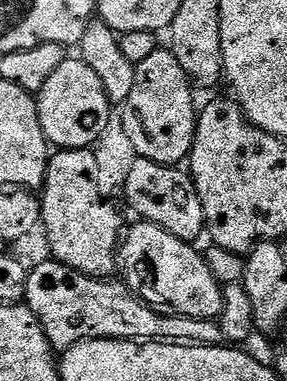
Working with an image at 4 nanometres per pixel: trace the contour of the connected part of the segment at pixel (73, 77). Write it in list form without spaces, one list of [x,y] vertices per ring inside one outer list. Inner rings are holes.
[[[67,58],[55,74],[47,81],[47,86],[36,93],[39,122],[43,126],[43,134],[54,149],[66,148],[92,149],[94,142],[107,130],[111,123],[111,105],[103,90],[103,82],[99,82],[99,74],[91,70],[79,58]]]

